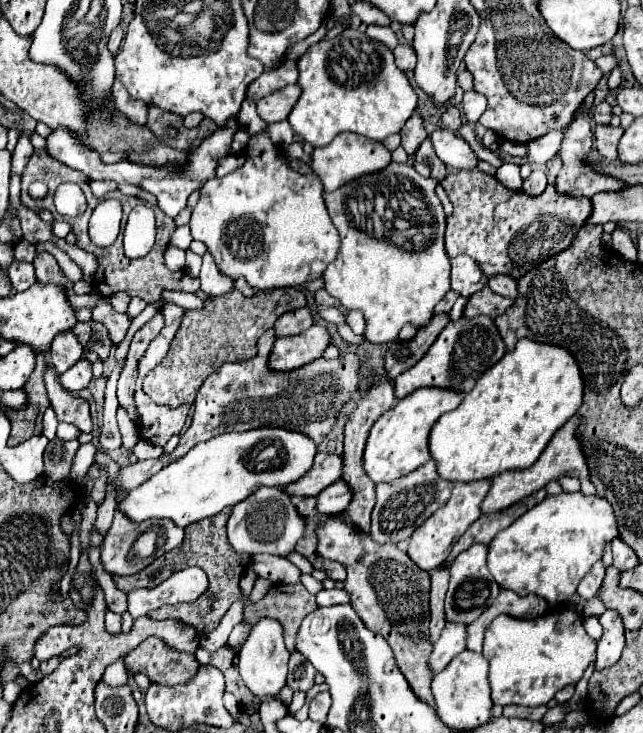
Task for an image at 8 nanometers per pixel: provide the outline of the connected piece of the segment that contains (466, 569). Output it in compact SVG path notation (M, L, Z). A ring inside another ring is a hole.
M474 544L468 550L464 550L456 562L450 566L450 588L446 594L446 620L448 622L460 622L460 624L470 624L474 622L500 594L498 584L494 578L490 578L490 572L486 568L486 554L488 548L482 544Z

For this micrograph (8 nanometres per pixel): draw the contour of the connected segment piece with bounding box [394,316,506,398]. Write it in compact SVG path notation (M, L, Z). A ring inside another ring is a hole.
M486 316L460 318L458 322L450 322L440 332L436 342L430 346L426 356L416 366L402 372L394 380L394 394L396 394L396 398L404 398L418 388L430 388L430 386L468 394L474 388L476 380L486 370L490 370L504 354L506 354L506 346L496 330L494 320L490 320Z

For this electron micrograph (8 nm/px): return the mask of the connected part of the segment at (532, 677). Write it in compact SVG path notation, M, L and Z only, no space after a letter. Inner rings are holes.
M566 606L534 620L498 616L486 630L482 654L490 662L488 680L494 704L542 706L564 686L578 684L588 664L596 658L596 642L586 634L580 614Z

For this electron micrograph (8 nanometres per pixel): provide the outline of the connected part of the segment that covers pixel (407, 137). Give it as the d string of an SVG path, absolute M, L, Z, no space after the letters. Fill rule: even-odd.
M414 112L412 118L404 124L400 136L402 136L402 148L404 148L406 154L408 154L408 164L412 164L418 146L422 144L422 140L428 138L428 132L424 130L424 126L422 126L422 118L420 118L418 112Z

